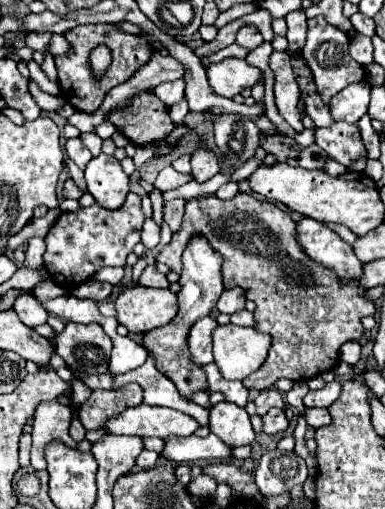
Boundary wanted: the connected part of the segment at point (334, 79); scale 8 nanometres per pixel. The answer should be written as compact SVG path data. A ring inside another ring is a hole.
M312 17L308 19L308 37L306 37L306 45L302 49L302 57L312 73L312 79L316 83L316 89L318 89L318 95L322 97L322 101L328 105L330 99L334 95L338 95L344 87L352 85L352 83L358 83L366 77L364 73L364 67L358 65L350 53L348 53L348 35L342 33L340 29L332 27L330 23L326 23L324 17Z

